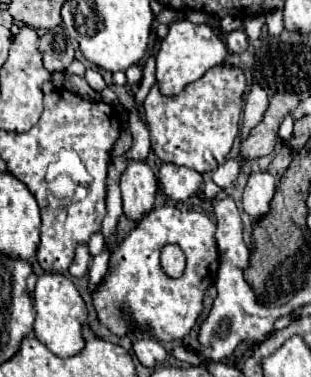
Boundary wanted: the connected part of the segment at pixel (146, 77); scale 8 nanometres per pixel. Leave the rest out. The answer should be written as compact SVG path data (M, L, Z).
M151 55L151 57L147 57L147 61L145 61L145 67L143 67L143 81L141 81L141 87L139 87L137 95L135 95L135 99L137 99L139 103L145 99L145 95L149 93L149 89L151 89L153 83L155 83L155 57Z

